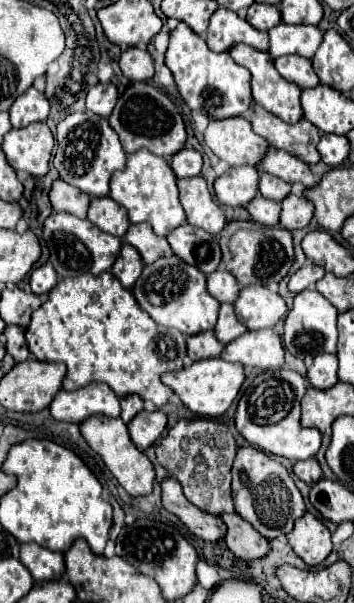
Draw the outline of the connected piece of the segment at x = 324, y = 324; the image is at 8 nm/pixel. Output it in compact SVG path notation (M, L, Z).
M304 290L296 294L294 306L284 320L284 348L294 356L318 356L324 352L336 352L338 330L336 330L336 316L338 310L318 292L318 290Z

